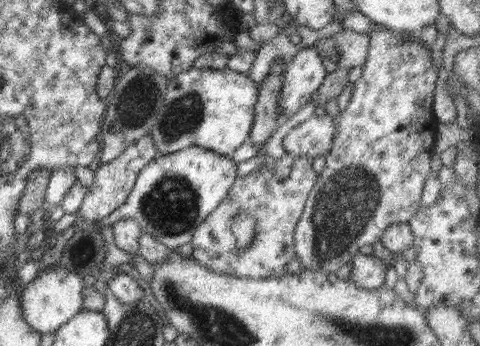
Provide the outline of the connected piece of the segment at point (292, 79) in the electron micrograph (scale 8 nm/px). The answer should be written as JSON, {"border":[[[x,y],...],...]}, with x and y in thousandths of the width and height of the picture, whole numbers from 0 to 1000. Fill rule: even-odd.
{"border":[[[658,133],[627,145],[594,182],[592,249],[579,303],[588,327],[604,341],[617,332],[671,249],[683,208],[667,171]]]}

